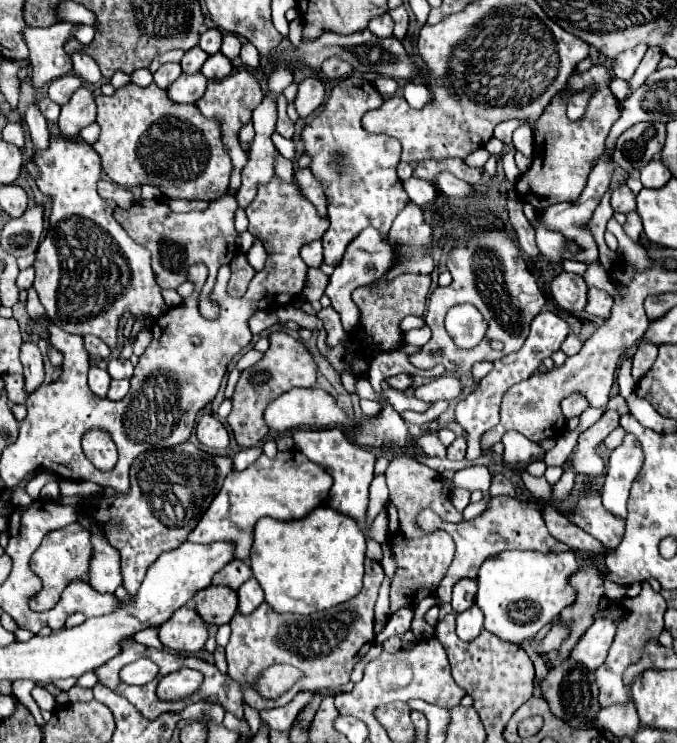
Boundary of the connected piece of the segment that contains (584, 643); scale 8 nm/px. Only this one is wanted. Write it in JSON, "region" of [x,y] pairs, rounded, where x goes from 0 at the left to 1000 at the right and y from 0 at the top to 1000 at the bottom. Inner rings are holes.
{"region":[[[883,830],[874,838],[874,844],[857,857],[842,884],[866,895],[871,903],[877,903],[892,892],[907,855],[910,855],[907,836],[901,836],[901,830]]]}

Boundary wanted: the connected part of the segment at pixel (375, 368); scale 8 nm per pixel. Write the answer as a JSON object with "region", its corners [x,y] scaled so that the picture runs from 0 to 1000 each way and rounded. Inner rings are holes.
{"region":[[[582,472],[582,475],[558,475],[549,483],[547,499],[544,499],[544,513],[555,526],[564,526],[564,515],[570,507],[576,505],[588,505],[588,502],[603,502],[603,505],[626,505],[626,507],[650,507],[659,497],[647,489],[638,497],[617,497],[606,489],[606,480],[594,472]]]}

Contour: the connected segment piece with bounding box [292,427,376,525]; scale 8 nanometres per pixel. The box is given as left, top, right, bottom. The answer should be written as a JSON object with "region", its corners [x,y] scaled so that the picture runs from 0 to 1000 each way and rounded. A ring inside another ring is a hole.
{"region":[[[499,575],[490,577],[440,577],[431,583],[437,604],[443,604],[458,620],[476,626],[482,637],[490,639],[493,653],[487,658],[487,682],[502,690],[526,699],[532,707],[541,704],[541,682],[544,682],[544,655],[552,645],[552,623],[555,612],[544,604],[526,599],[511,588],[511,583]]]}

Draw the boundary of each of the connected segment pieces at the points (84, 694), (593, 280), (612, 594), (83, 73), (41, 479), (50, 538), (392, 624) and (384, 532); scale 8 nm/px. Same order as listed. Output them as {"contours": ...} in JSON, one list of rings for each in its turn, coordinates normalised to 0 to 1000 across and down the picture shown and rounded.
{"contours":[[[[109,922],[103,930],[100,930],[100,935],[103,935],[103,943],[109,946],[109,943],[133,943],[136,941],[136,927],[124,927],[124,925],[118,925],[118,922]]],[[[880,351],[880,354],[871,354],[869,365],[863,367],[863,376],[866,376],[866,381],[869,381],[871,386],[886,386],[886,389],[898,392],[901,397],[910,394],[907,384],[904,384],[901,376],[898,376],[898,365],[895,365],[883,351]]],[[[898,779],[892,782],[892,790],[895,790],[895,803],[904,806],[904,809],[916,809],[916,806],[925,803],[925,790],[916,790],[916,787],[910,787]]],[[[112,69],[112,71],[106,74],[106,82],[109,82],[109,98],[112,98],[118,106],[133,109],[133,112],[142,112],[142,109],[151,106],[142,82],[139,82],[130,71]]],[[[62,634],[53,645],[47,645],[41,653],[38,653],[38,664],[47,669],[47,672],[56,672],[56,664],[59,664],[59,658],[71,650],[71,647],[80,647],[80,639],[77,637],[68,637],[68,634]]],[[[106,704],[95,712],[71,717],[65,723],[62,734],[50,742],[47,755],[44,755],[47,769],[65,782],[65,793],[53,803],[47,803],[44,820],[47,822],[71,822],[89,809],[89,801],[97,793],[97,787],[103,787],[103,782],[130,782],[133,750],[136,750],[133,717],[124,715],[115,704]]],[[[591,820],[588,825],[576,828],[570,844],[564,847],[564,852],[558,857],[564,857],[564,865],[567,865],[579,855],[597,855],[600,849],[606,849],[606,841],[609,841],[609,825],[603,820]]],[[[561,688],[558,696],[552,699],[552,707],[547,715],[538,715],[544,723],[549,723],[558,731],[567,731],[573,725],[573,693],[570,688]]]]}

